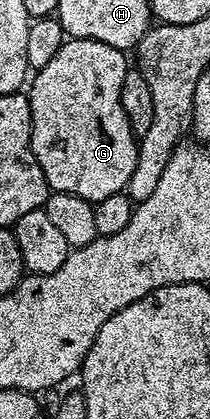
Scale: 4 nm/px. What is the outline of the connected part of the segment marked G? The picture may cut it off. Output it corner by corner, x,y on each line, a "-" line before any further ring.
68,39
54,53
54,58
40,71
31,76
30,86
26,94
30,101
30,113
32,114
32,148
34,157
38,157
38,165
42,165
42,173
48,182
49,192
57,191
58,193
74,193
74,197
82,197
87,203
95,204
102,201
102,197
121,194
127,188
130,181
130,173
134,173
136,164
136,149
138,146
137,136
133,135
130,125
126,121
126,113
122,113
122,77
130,69
130,63
127,63
125,52
114,49
110,45
102,45
102,41
90,41
89,39

